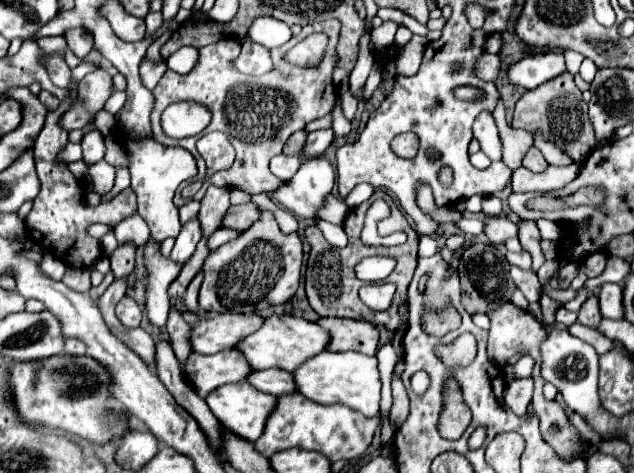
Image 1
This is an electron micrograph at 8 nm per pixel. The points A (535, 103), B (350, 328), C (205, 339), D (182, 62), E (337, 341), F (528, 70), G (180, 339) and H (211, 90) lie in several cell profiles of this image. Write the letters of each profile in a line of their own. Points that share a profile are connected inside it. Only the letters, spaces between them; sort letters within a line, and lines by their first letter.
A
B E
C
D
F
G
H

